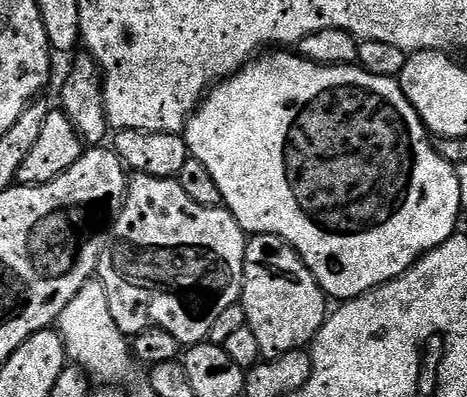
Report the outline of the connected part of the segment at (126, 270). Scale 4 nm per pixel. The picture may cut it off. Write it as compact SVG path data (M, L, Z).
M135 174L128 182L128 194L124 197L123 205L111 218L98 245L98 284L108 300L109 317L114 319L125 335L135 335L155 327L170 331L170 335L174 335L182 347L207 341L210 327L214 327L218 315L241 300L247 246L244 228L227 208L202 207L194 203L194 199L182 191L179 180Z

